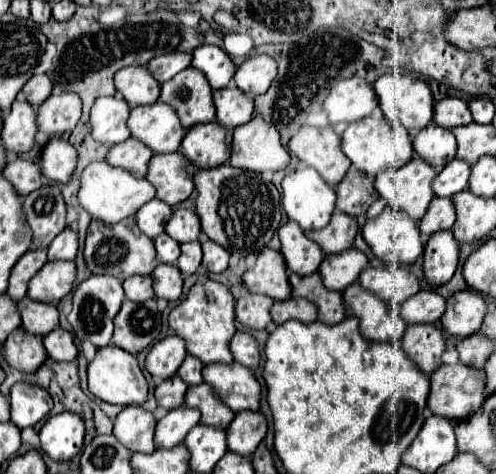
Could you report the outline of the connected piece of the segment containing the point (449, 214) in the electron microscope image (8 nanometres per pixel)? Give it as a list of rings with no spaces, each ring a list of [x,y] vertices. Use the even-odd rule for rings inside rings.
[[[433,197],[425,217],[419,223],[419,231],[427,239],[427,237],[431,237],[437,231],[451,229],[453,223],[455,223],[453,201],[449,197]]]

